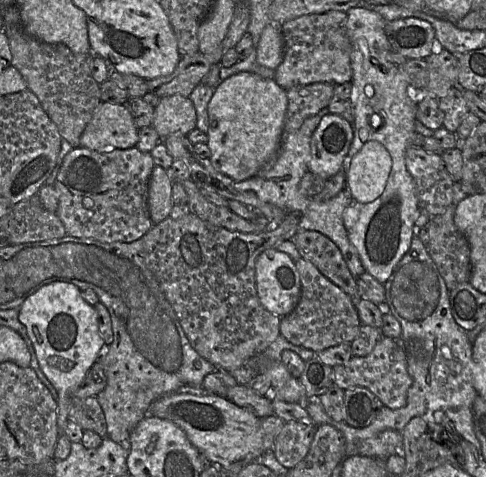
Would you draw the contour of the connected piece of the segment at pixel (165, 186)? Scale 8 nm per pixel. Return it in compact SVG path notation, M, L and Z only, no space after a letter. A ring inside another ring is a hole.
M155 165L148 185L148 209L154 224L170 216L174 205L172 200L172 183L174 179L169 170Z

